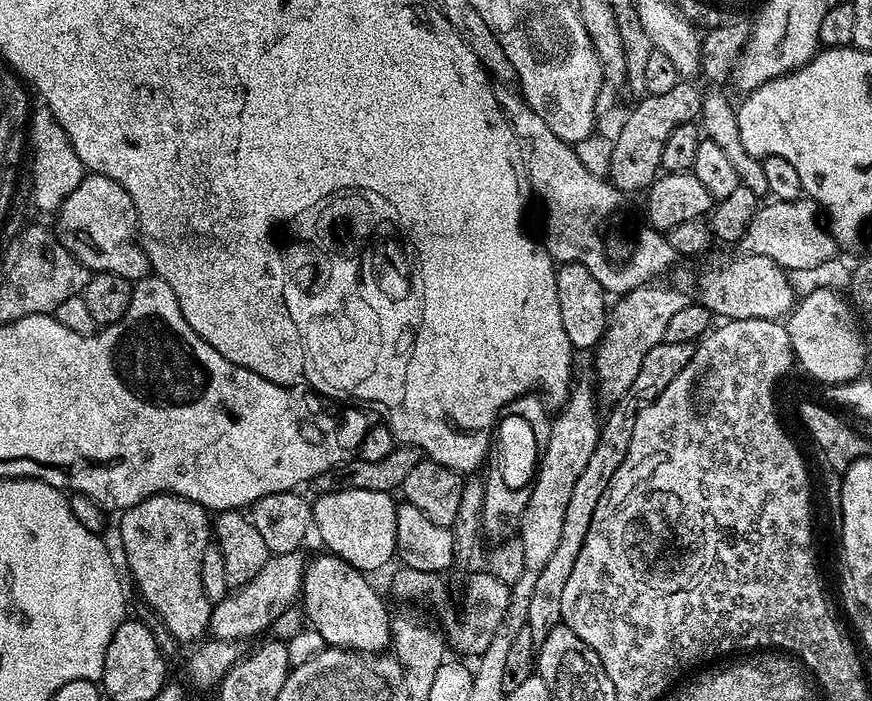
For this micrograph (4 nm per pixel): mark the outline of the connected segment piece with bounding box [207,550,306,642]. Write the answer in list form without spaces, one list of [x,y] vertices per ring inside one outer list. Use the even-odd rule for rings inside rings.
[[[297,550],[290,554],[269,555],[266,566],[258,570],[250,582],[240,588],[231,589],[221,601],[213,603],[212,616],[207,631],[218,640],[244,641],[246,636],[271,629],[272,623],[301,599],[304,590],[304,565],[306,556]]]

